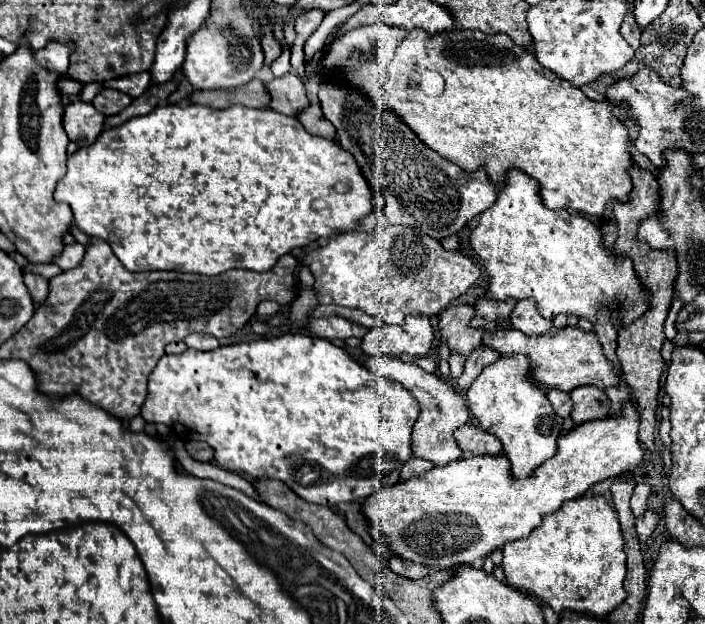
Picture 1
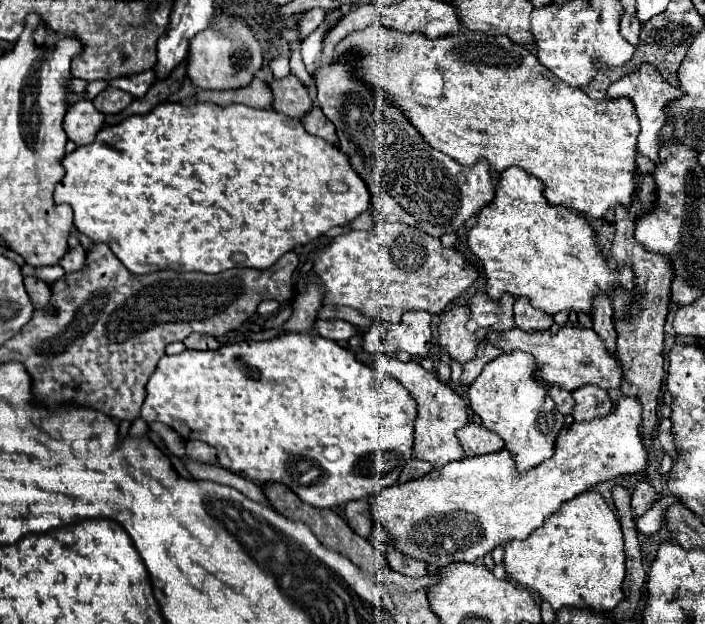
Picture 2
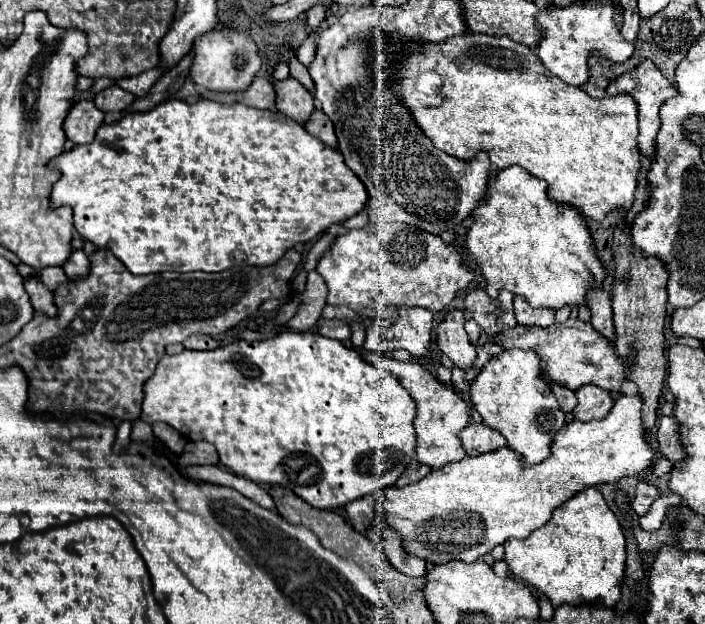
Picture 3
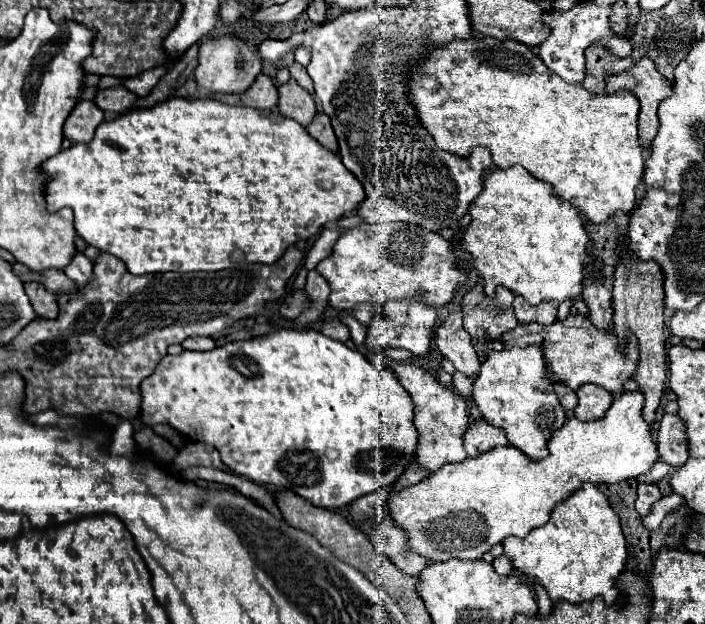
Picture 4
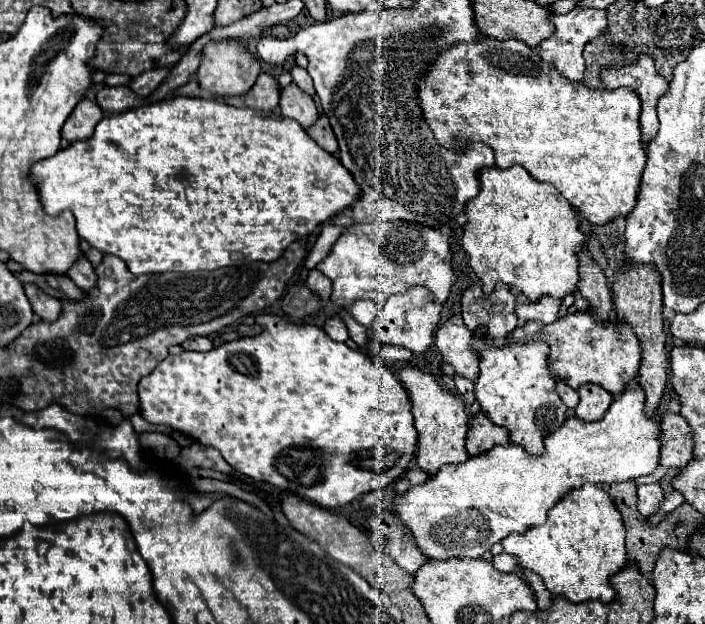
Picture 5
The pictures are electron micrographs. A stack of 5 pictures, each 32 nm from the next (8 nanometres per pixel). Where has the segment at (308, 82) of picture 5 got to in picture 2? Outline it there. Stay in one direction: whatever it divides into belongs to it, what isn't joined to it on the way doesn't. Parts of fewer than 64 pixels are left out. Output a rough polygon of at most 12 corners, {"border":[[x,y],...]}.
{"border":[[292,50],[290,68],[304,84],[310,82],[310,74],[304,68],[300,50]]}

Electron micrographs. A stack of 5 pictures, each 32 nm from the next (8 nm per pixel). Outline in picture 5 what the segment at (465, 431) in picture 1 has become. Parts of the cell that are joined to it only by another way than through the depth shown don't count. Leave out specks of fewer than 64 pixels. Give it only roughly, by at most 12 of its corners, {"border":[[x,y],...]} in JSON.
{"border":[[482,412],[466,434],[466,450],[480,456],[494,444],[508,444],[504,428]]}

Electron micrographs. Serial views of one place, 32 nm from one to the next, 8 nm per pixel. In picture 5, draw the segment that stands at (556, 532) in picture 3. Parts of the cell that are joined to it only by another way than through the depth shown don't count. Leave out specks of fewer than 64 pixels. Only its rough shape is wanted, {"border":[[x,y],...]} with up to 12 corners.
{"border":[[594,484],[502,540],[552,598],[614,600],[624,522]]}

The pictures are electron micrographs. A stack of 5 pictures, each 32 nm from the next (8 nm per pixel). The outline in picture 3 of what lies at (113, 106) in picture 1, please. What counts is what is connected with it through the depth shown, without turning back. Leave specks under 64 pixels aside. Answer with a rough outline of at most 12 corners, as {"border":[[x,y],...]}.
{"border":[[118,86],[96,94],[102,112],[124,112],[134,96]]}

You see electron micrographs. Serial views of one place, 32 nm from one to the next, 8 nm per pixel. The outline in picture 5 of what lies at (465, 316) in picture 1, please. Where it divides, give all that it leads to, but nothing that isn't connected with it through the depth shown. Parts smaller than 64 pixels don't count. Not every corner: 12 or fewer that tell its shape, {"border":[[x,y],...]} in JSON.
{"border":[[454,314],[434,342],[456,374],[474,382],[478,358],[472,332]]}

